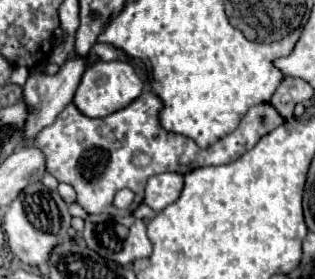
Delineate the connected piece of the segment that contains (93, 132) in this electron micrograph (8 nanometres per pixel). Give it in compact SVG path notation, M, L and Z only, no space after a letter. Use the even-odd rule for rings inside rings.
M144 91L128 107L102 119L86 117L74 103L70 103L52 125L36 135L34 145L46 153L48 173L76 189L78 205L82 205L86 213L130 215L142 203L144 185L152 175L166 171L190 173L206 165L232 163L248 149L252 149L260 141L260 137L284 123L284 119L274 111L272 105L256 105L242 117L240 125L232 133L228 133L214 145L200 149L190 137L166 131L158 121L160 111L162 101L154 91ZM120 189L134 191L134 201L128 211L120 211L112 205L114 195Z

